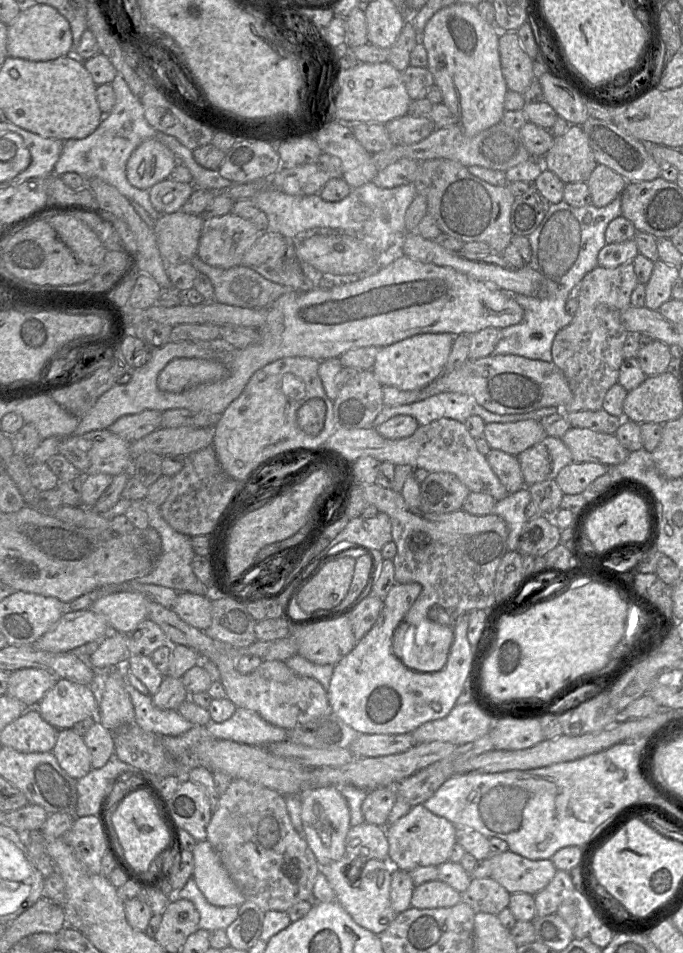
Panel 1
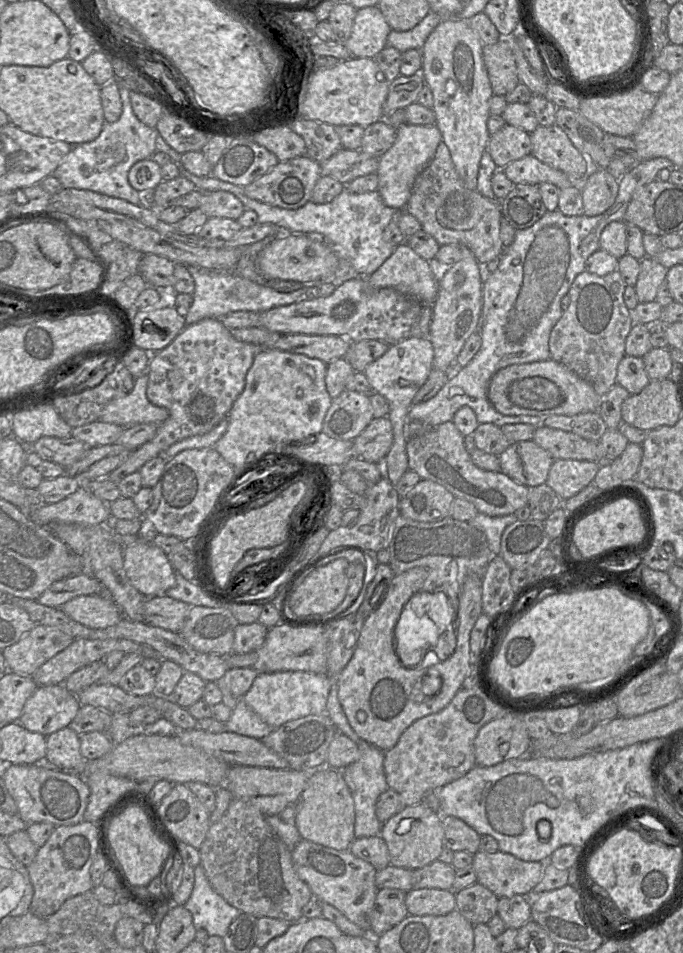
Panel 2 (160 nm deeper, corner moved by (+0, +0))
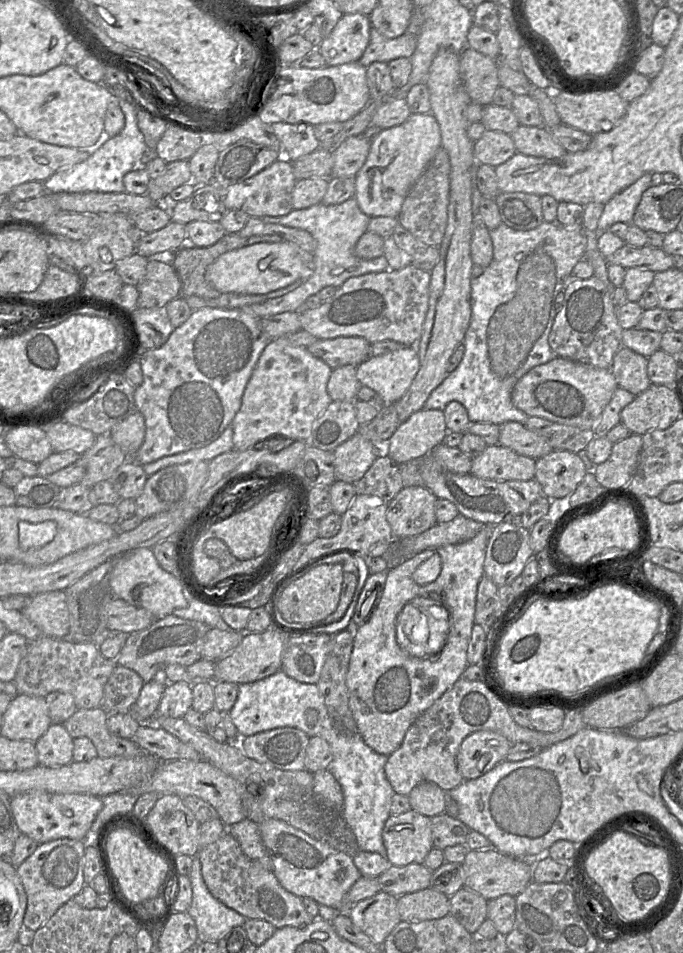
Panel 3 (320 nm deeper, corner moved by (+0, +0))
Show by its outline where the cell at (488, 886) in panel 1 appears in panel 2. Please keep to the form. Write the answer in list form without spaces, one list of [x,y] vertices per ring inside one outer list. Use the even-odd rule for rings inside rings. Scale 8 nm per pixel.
[[[479,883],[455,891],[455,896],[456,909],[473,925],[487,924],[497,914],[499,898]]]

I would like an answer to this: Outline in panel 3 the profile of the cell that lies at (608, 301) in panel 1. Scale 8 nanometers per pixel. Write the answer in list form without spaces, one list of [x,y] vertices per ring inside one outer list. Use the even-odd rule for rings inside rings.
[[[596,276],[570,281],[548,338],[552,351],[560,358],[610,369],[615,354],[622,347],[624,331],[619,325],[616,311],[607,286]]]

